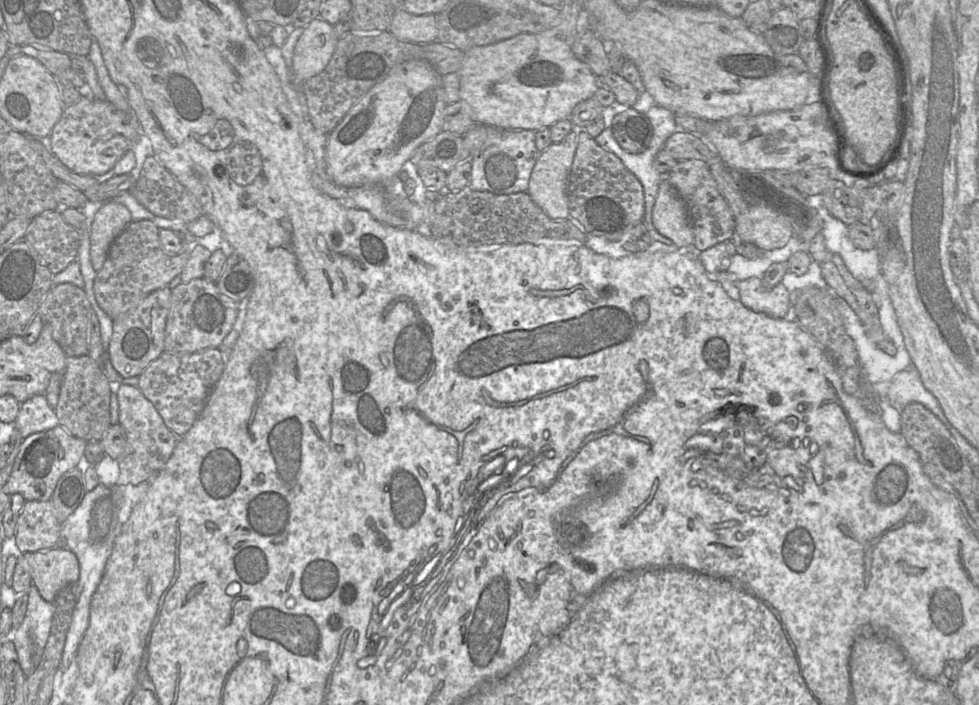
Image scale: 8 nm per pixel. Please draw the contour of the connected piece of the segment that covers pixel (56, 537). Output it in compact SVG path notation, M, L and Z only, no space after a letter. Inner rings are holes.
M26 501L19 515L15 535L13 537L13 548L18 553L38 552L47 550L60 544L62 537L62 524L55 516L51 501Z

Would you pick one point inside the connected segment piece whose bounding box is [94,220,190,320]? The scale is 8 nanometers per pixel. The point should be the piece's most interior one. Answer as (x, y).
(136, 265)

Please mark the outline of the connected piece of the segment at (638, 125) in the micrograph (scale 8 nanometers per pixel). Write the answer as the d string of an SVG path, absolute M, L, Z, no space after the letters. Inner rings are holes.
M633 108L618 113L612 120L611 130L618 144L632 154L644 152L653 137L649 118Z

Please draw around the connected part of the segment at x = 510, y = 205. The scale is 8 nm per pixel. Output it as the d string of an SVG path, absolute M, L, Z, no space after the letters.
M468 186L459 191L451 191L440 196L434 203L434 210L429 217L428 224L420 226L418 230L426 231L434 238L443 239L466 248L488 245L517 245L543 238L577 240L584 244L587 238L584 229L577 227L571 220L550 218L532 201L527 192L498 195L486 191L472 190Z

